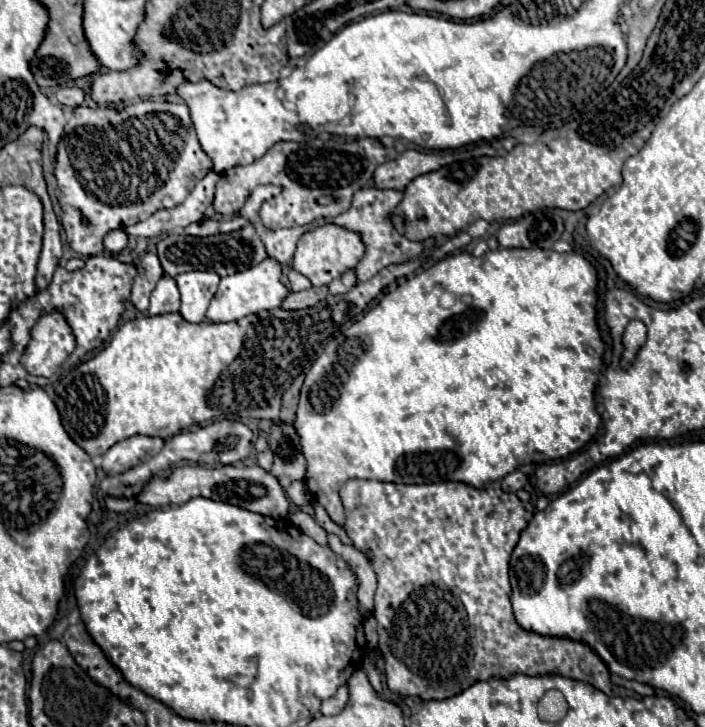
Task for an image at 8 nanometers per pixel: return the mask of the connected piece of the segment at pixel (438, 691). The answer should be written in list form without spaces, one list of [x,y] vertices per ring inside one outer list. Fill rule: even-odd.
[[[348,480],[342,488],[340,488],[340,498],[346,510],[346,522],[344,522],[344,530],[346,534],[352,538],[354,546],[358,550],[362,550],[364,554],[370,554],[374,558],[374,572],[378,574],[378,588],[376,588],[376,596],[374,596],[374,618],[378,622],[378,634],[380,634],[380,642],[378,642],[378,652],[384,658],[384,672],[386,672],[386,684],[392,692],[396,694],[404,694],[404,696],[418,696],[422,700],[444,700],[450,698],[462,690],[466,690],[468,686],[472,686],[478,680],[488,680],[490,676],[500,676],[500,678],[508,678],[512,674],[544,674],[544,672],[552,672],[552,674],[560,674],[572,680],[580,680],[586,684],[592,684],[594,688],[602,690],[604,694],[612,694],[610,688],[610,672],[606,668],[606,664],[602,662],[602,658],[584,642],[578,640],[570,640],[570,638],[558,638],[558,636],[540,636],[536,632],[528,632],[524,630],[514,614],[512,614],[512,602],[510,602],[510,578],[508,578],[508,562],[512,556],[512,550],[516,548],[516,542],[520,538],[520,532],[524,530],[524,526],[530,522],[534,508],[530,504],[522,504],[520,498],[516,494],[506,494],[500,488],[500,482],[497,485],[492,484],[478,490],[474,486],[468,486],[464,482],[438,482],[438,484],[394,484],[394,482],[380,482],[380,480]]]

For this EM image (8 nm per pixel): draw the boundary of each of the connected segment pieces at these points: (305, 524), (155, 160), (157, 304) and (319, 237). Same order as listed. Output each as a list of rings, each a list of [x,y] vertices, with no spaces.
[[[296,510],[296,512],[292,512],[288,518],[290,518],[290,522],[296,524],[304,534],[312,536],[312,538],[314,538],[316,542],[320,542],[320,544],[326,544],[326,530],[314,520],[314,516],[310,516],[310,514],[302,512],[302,510]]]
[[[142,100],[122,108],[76,108],[58,142],[54,164],[58,202],[64,210],[62,226],[70,248],[78,254],[100,254],[102,238],[110,230],[132,226],[146,220],[160,208],[174,208],[182,204],[196,182],[212,170],[210,158],[202,152],[194,134],[190,134],[192,130],[188,106],[182,102],[172,104],[166,100]]]
[[[164,274],[156,286],[156,290],[150,296],[150,314],[166,314],[166,312],[178,312],[180,310],[180,292],[176,286],[176,280],[168,274]]]
[[[324,224],[324,226],[318,226],[316,230],[306,232],[300,238],[294,254],[294,262],[292,262],[294,270],[308,276],[314,286],[330,284],[334,278],[338,278],[338,274],[344,274],[356,268],[360,258],[364,258],[364,252],[366,252],[364,242],[346,242],[346,240],[348,240],[348,234],[344,226],[336,226],[336,224]]]

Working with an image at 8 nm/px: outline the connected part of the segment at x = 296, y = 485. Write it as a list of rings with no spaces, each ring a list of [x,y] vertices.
[[[292,482],[292,486],[286,490],[286,494],[288,494],[288,498],[290,498],[296,506],[302,506],[302,504],[310,502],[310,494],[308,494],[304,482]]]

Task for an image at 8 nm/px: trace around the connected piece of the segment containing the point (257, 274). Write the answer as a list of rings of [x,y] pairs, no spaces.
[[[266,258],[258,266],[252,266],[244,272],[236,272],[232,276],[224,276],[220,280],[218,292],[214,294],[210,308],[206,312],[206,320],[210,322],[230,322],[244,318],[248,314],[260,312],[260,310],[272,310],[282,304],[282,300],[290,294],[288,282],[282,278],[282,266],[274,258]]]

